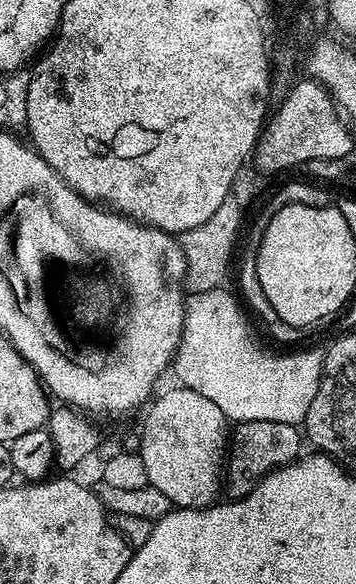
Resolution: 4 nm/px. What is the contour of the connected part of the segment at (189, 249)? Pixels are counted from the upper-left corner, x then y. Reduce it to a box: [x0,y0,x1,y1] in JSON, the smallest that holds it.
[179,162,262,293]

